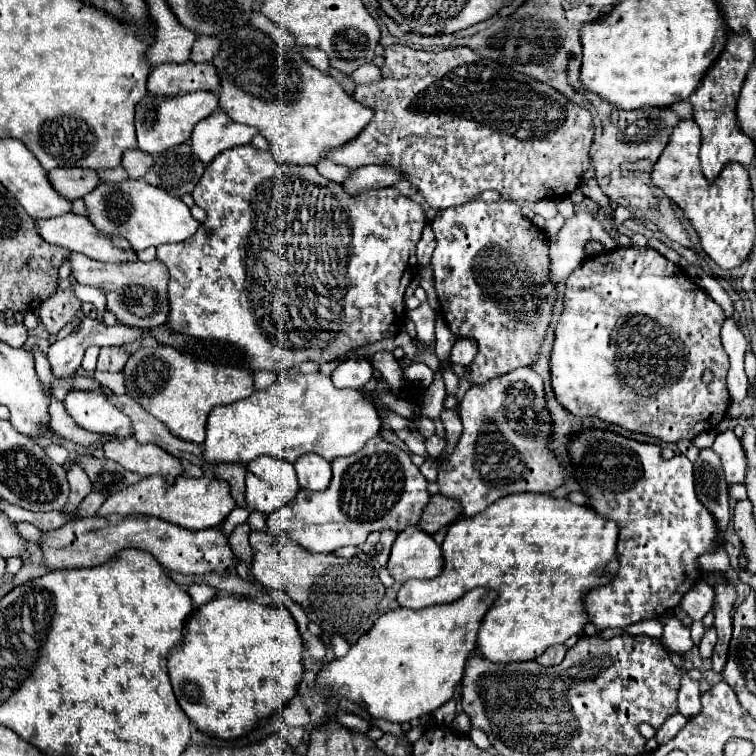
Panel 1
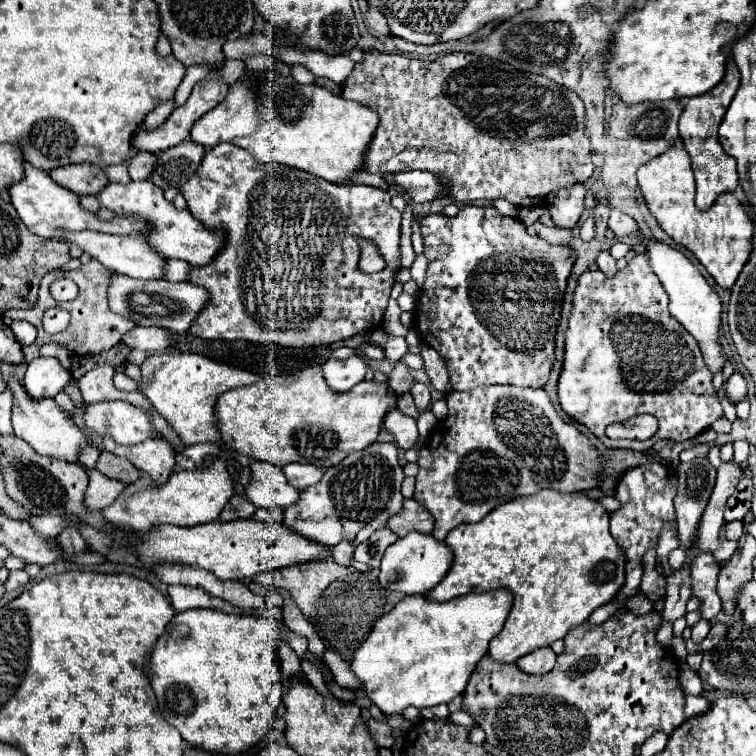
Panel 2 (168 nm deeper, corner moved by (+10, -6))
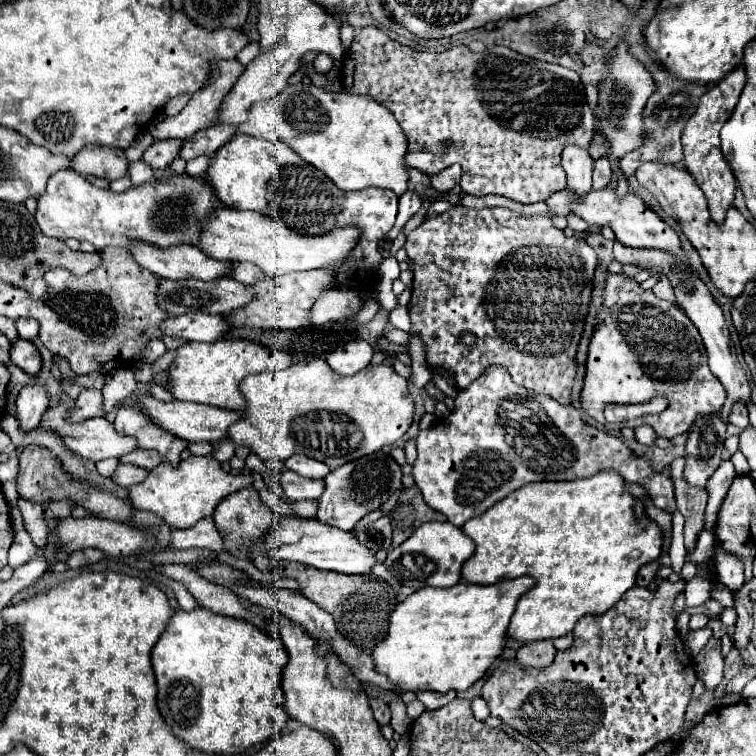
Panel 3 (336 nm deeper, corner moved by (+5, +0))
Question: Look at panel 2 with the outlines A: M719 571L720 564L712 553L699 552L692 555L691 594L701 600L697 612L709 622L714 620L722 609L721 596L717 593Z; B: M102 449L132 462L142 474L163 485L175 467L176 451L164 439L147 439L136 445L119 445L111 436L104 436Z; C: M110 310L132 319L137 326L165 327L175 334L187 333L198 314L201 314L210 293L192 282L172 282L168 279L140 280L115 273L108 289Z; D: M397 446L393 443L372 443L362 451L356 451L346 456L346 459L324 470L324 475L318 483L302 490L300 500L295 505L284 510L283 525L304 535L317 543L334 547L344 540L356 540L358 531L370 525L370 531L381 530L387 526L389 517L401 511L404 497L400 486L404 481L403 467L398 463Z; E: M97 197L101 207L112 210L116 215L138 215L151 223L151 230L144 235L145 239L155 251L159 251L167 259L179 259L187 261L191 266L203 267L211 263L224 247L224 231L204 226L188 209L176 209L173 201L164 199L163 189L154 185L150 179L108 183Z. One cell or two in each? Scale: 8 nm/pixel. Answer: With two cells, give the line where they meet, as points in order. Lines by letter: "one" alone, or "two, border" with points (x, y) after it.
A: one
B: one
C: one
D: one
E: one

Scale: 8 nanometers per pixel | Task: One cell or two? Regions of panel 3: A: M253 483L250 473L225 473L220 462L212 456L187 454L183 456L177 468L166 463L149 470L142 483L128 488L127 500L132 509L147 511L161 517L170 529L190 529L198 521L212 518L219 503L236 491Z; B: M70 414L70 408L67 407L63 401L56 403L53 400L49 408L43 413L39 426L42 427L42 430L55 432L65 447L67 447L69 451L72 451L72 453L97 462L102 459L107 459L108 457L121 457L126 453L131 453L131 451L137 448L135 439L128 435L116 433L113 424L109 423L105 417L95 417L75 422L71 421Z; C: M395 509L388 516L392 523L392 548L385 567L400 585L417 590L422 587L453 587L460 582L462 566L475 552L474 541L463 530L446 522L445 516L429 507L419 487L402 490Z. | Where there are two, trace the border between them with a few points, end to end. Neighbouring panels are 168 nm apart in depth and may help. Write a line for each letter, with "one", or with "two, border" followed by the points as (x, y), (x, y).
A: one
B: one
C: two, border (445, 522), (426, 520), (406, 539), (392, 546)

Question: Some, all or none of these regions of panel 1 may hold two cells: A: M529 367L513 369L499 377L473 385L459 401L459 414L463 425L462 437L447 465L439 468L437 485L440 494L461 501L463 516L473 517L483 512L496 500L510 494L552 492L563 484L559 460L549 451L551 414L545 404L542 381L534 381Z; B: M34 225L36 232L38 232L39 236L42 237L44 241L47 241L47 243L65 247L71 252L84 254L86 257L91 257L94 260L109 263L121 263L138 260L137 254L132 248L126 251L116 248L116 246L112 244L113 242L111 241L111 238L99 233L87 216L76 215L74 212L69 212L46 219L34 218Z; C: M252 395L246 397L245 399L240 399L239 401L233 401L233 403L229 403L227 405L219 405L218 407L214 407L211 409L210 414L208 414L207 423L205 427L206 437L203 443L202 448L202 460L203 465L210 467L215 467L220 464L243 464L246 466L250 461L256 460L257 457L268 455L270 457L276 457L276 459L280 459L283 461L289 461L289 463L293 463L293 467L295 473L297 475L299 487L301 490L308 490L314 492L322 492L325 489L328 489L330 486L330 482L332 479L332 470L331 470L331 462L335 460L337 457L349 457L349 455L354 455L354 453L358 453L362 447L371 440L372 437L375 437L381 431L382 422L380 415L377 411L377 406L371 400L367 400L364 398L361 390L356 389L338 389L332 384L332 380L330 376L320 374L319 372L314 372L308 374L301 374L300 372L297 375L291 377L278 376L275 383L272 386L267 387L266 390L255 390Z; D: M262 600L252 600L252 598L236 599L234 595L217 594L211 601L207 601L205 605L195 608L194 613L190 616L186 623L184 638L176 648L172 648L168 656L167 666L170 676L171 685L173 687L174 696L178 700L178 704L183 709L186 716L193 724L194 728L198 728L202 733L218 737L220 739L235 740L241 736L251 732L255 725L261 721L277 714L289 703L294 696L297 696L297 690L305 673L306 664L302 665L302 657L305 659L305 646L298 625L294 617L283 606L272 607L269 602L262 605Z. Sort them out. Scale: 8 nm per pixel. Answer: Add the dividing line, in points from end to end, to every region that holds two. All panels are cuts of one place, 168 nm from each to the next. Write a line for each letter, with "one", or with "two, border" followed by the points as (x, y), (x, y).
A: one
B: one
C: two, border (330, 462), (318, 454), (305, 452), (293, 464)
D: one

